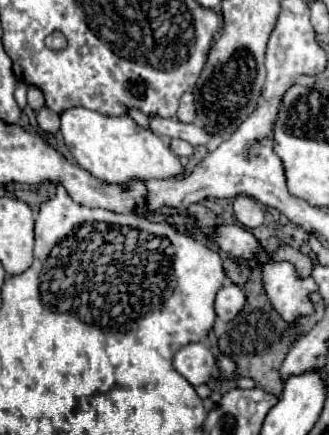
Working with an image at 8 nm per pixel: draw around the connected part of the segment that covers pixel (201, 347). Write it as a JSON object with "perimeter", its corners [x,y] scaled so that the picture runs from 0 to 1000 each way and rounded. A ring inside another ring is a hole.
{"perimeter":[[[578,789],[559,793],[535,816],[529,816],[529,848],[590,890],[632,880],[644,848],[657,844],[657,825],[632,793],[620,789]]]}

